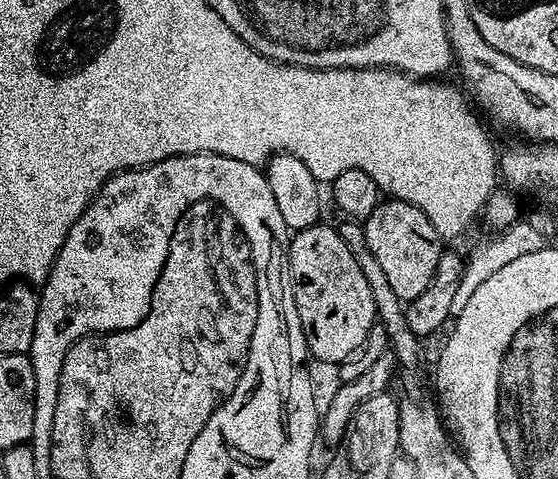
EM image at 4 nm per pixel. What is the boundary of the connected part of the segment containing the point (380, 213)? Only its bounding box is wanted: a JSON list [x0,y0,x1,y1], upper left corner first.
[363,197,443,303]

